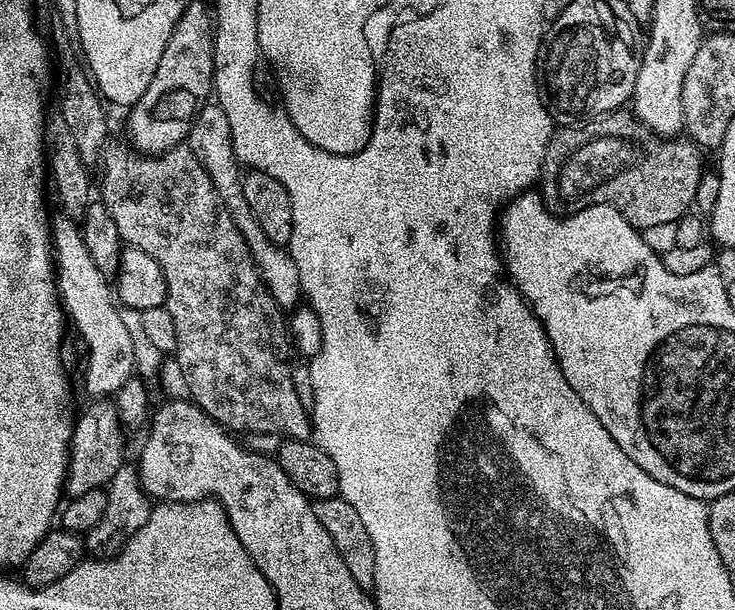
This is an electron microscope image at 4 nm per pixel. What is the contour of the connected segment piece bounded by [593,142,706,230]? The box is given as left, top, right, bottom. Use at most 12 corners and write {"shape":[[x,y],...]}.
{"shape":[[697,145],[670,168],[621,167],[593,203],[630,214],[637,230],[689,215],[706,168]]}

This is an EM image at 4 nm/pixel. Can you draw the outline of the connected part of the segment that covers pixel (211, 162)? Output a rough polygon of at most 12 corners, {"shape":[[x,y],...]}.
{"shape":[[202,106],[186,146],[210,174],[269,294],[302,300],[298,266],[246,206],[230,118]]}

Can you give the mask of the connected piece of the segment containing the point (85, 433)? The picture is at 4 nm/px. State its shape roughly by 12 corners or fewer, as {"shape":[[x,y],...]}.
{"shape":[[97,399],[72,430],[69,497],[104,488],[126,460],[116,405]]}

